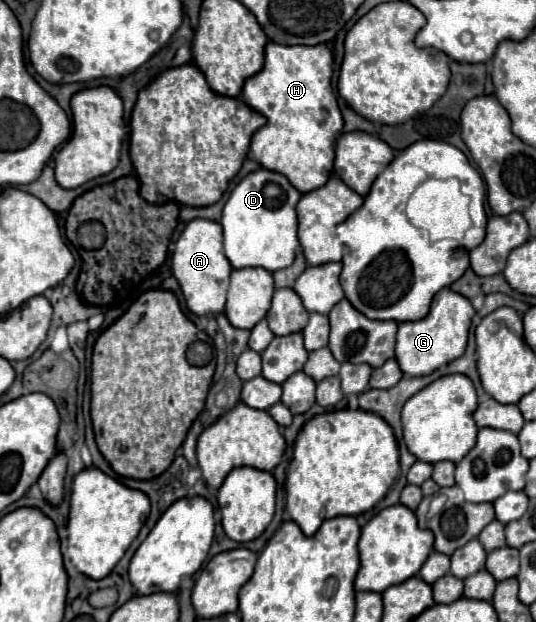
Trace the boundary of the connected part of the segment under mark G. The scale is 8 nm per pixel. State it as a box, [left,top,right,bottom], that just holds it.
[396,288,474,376]

